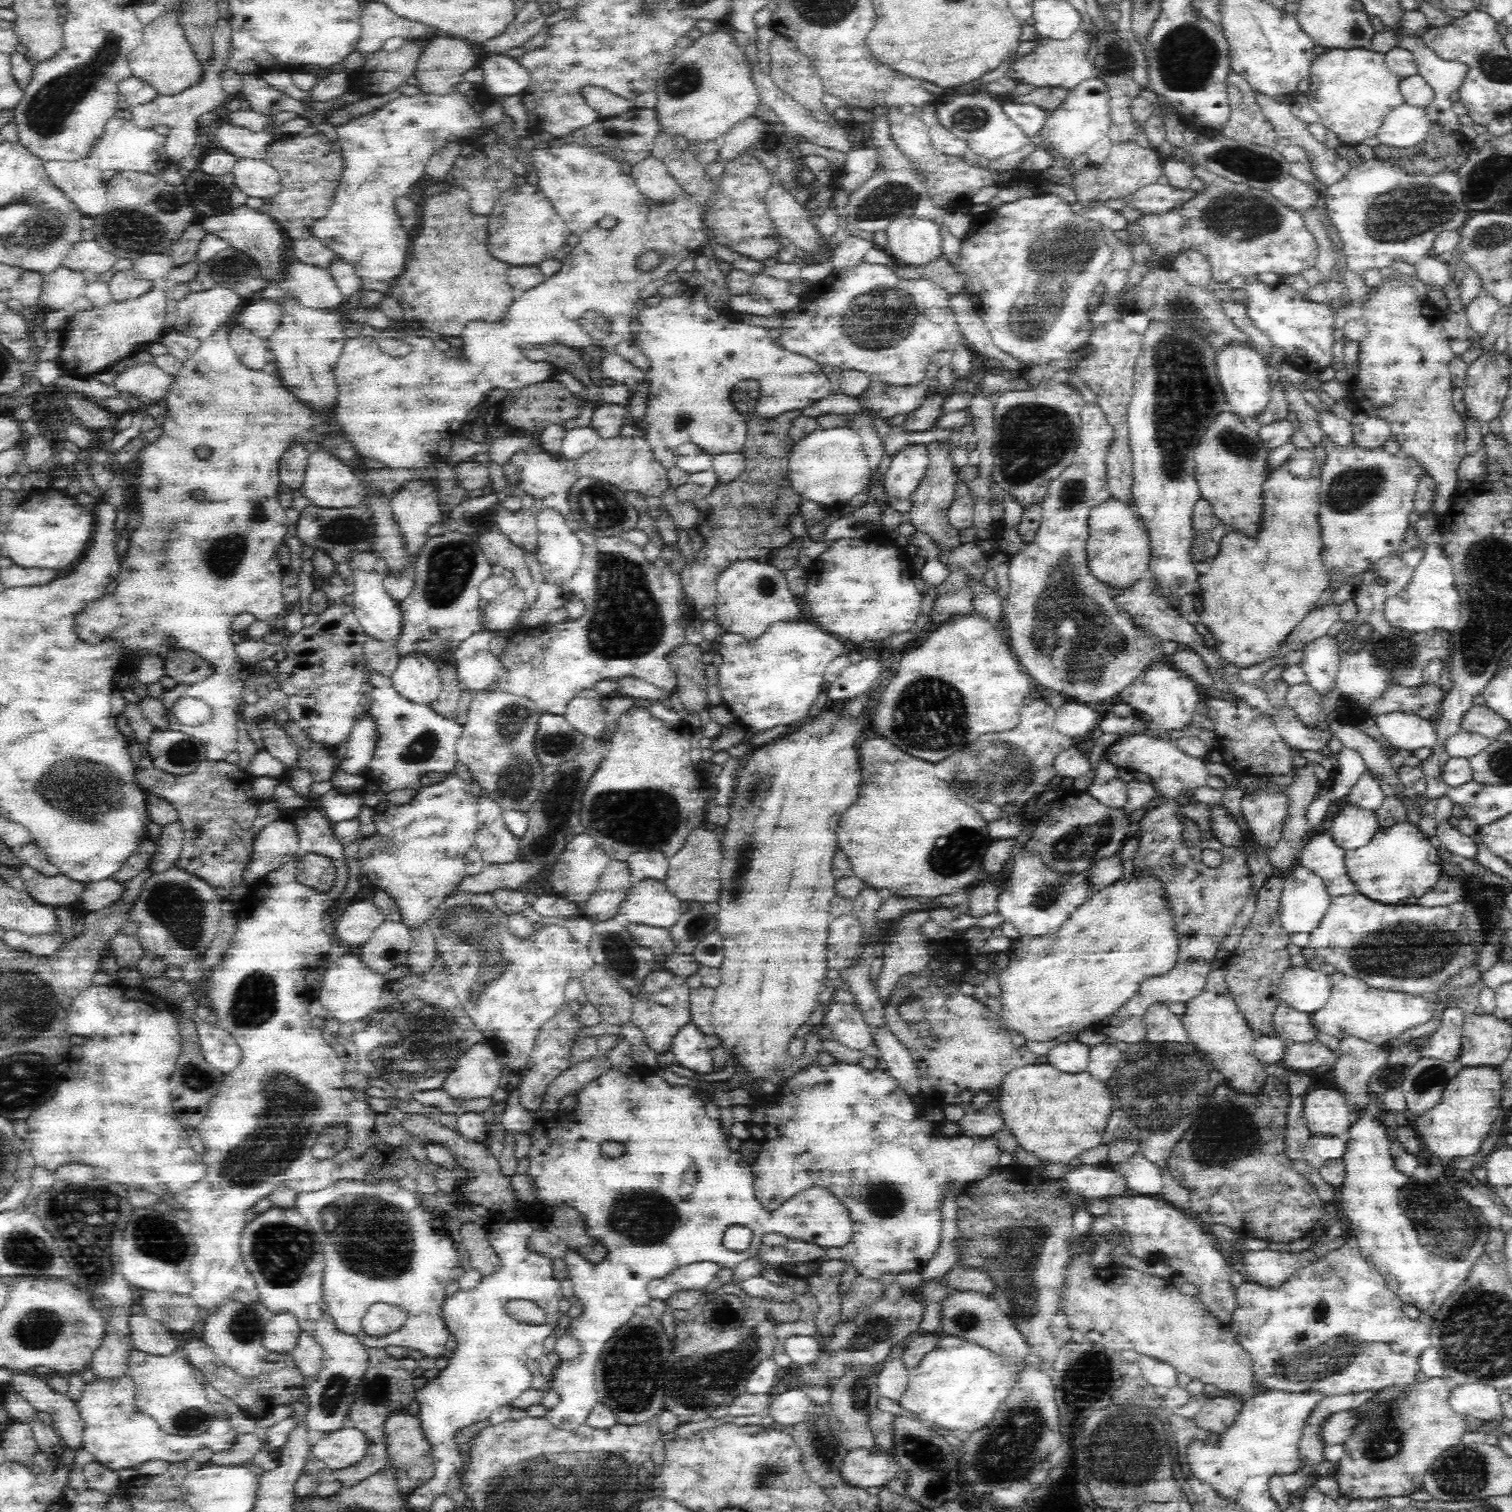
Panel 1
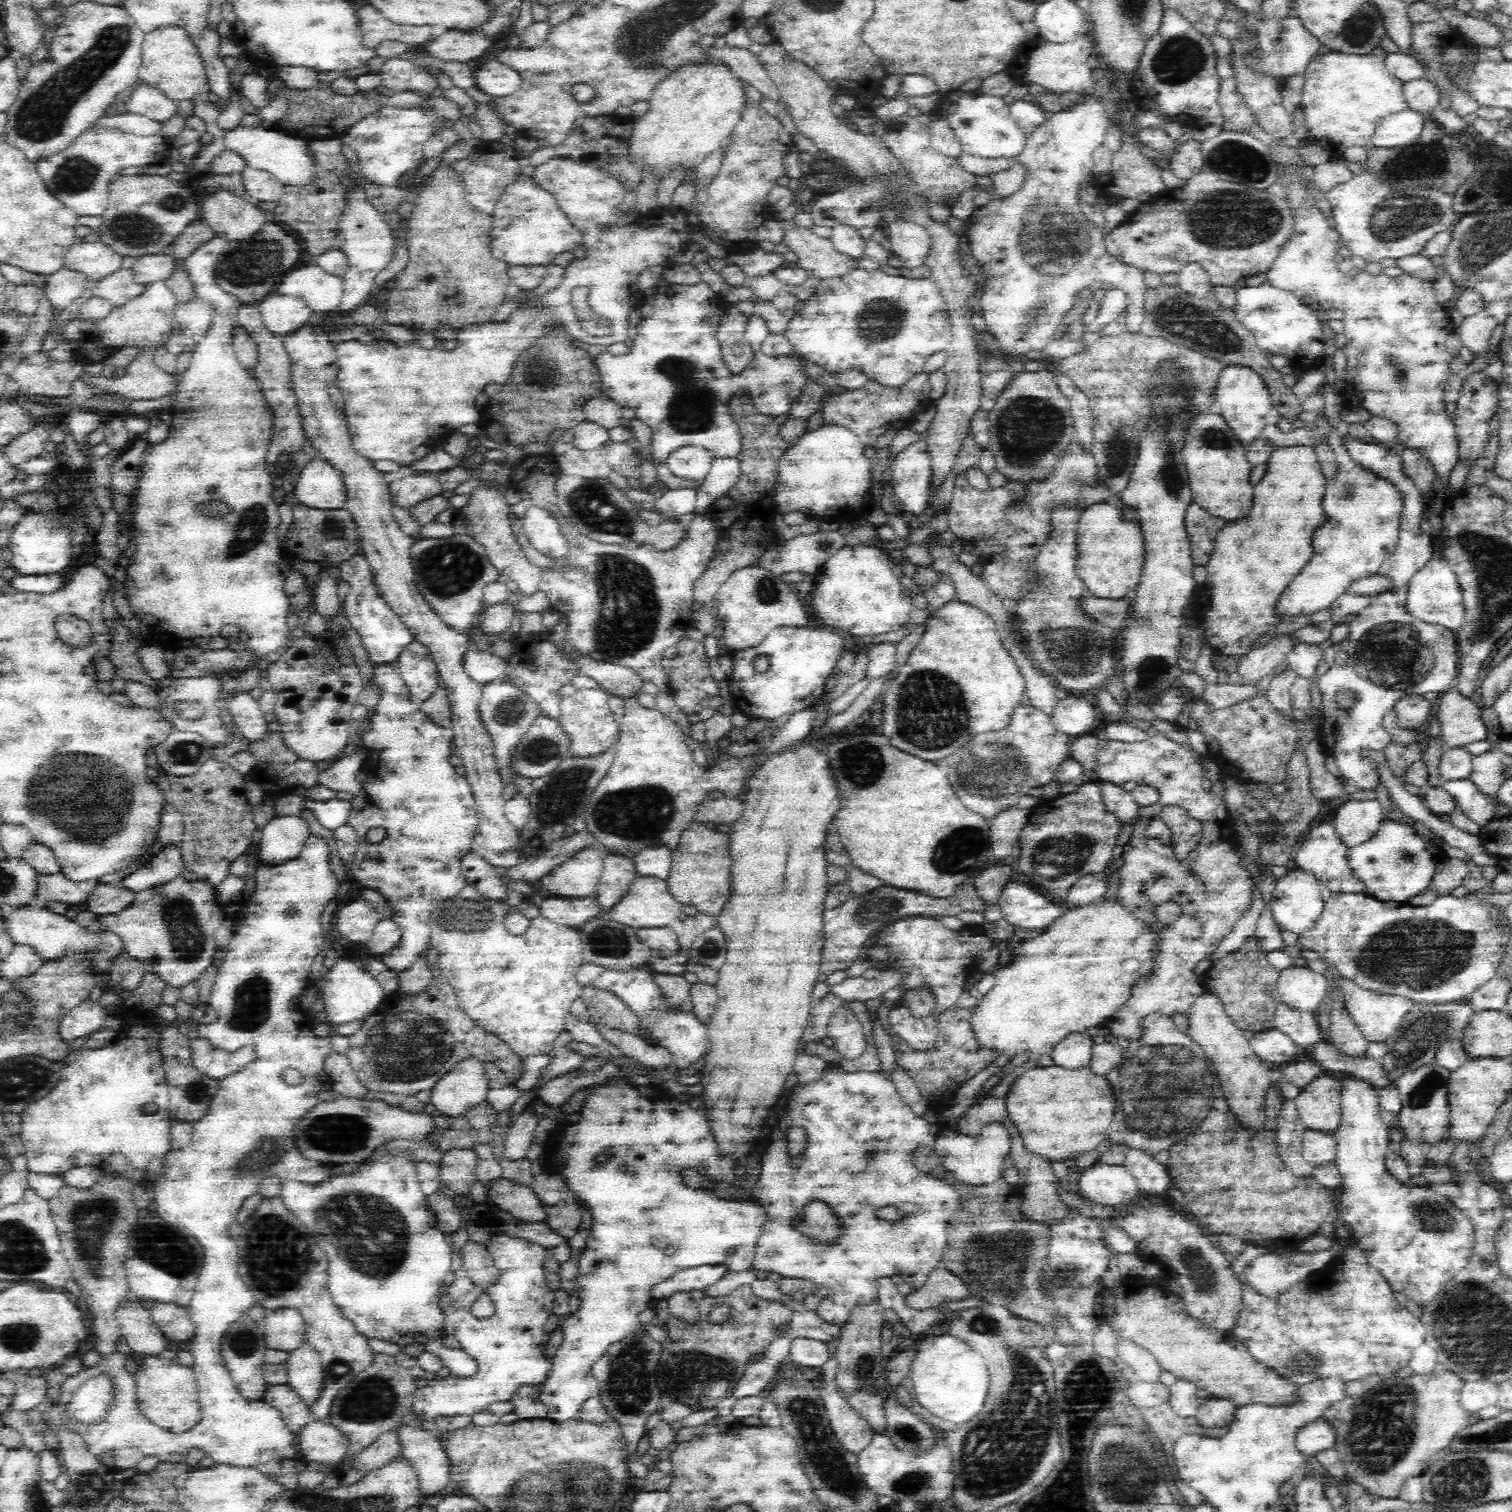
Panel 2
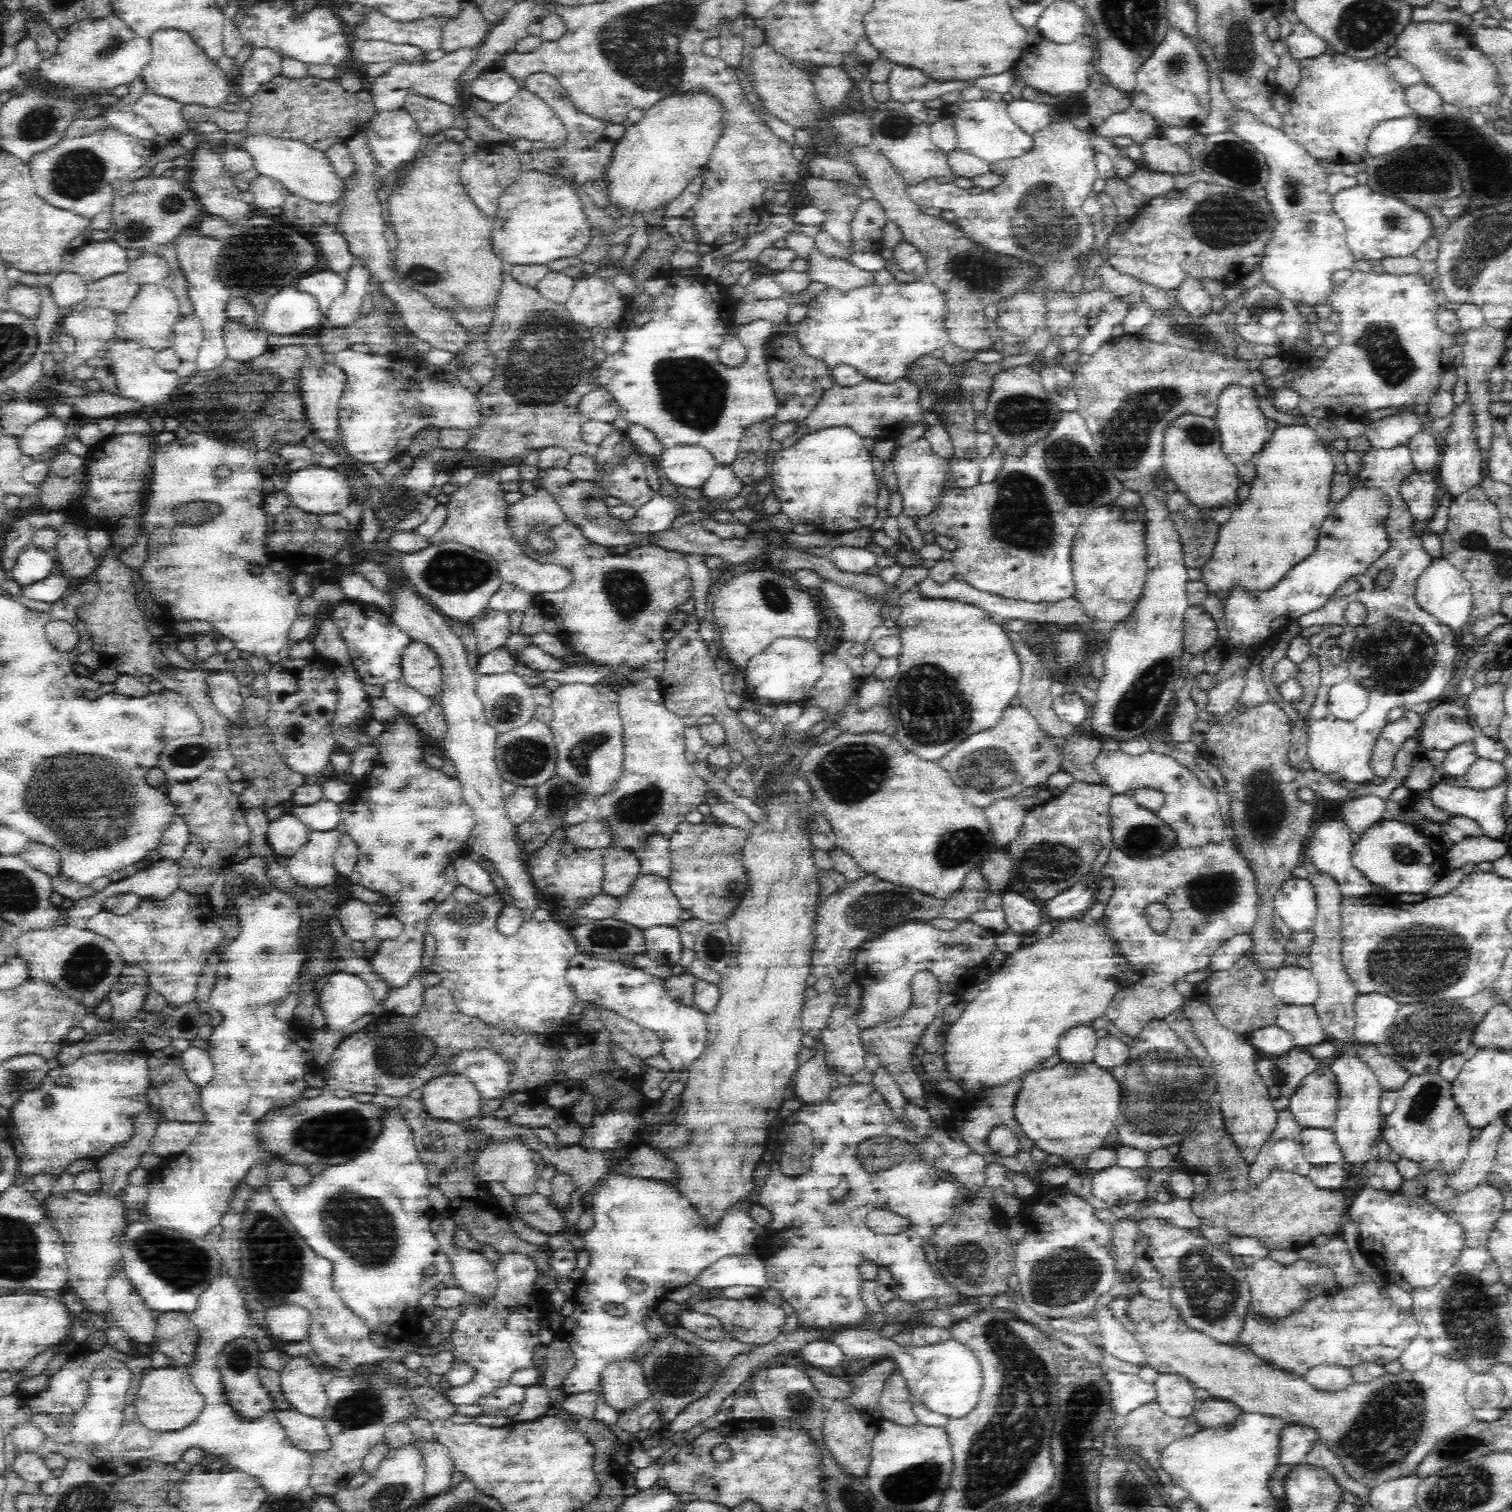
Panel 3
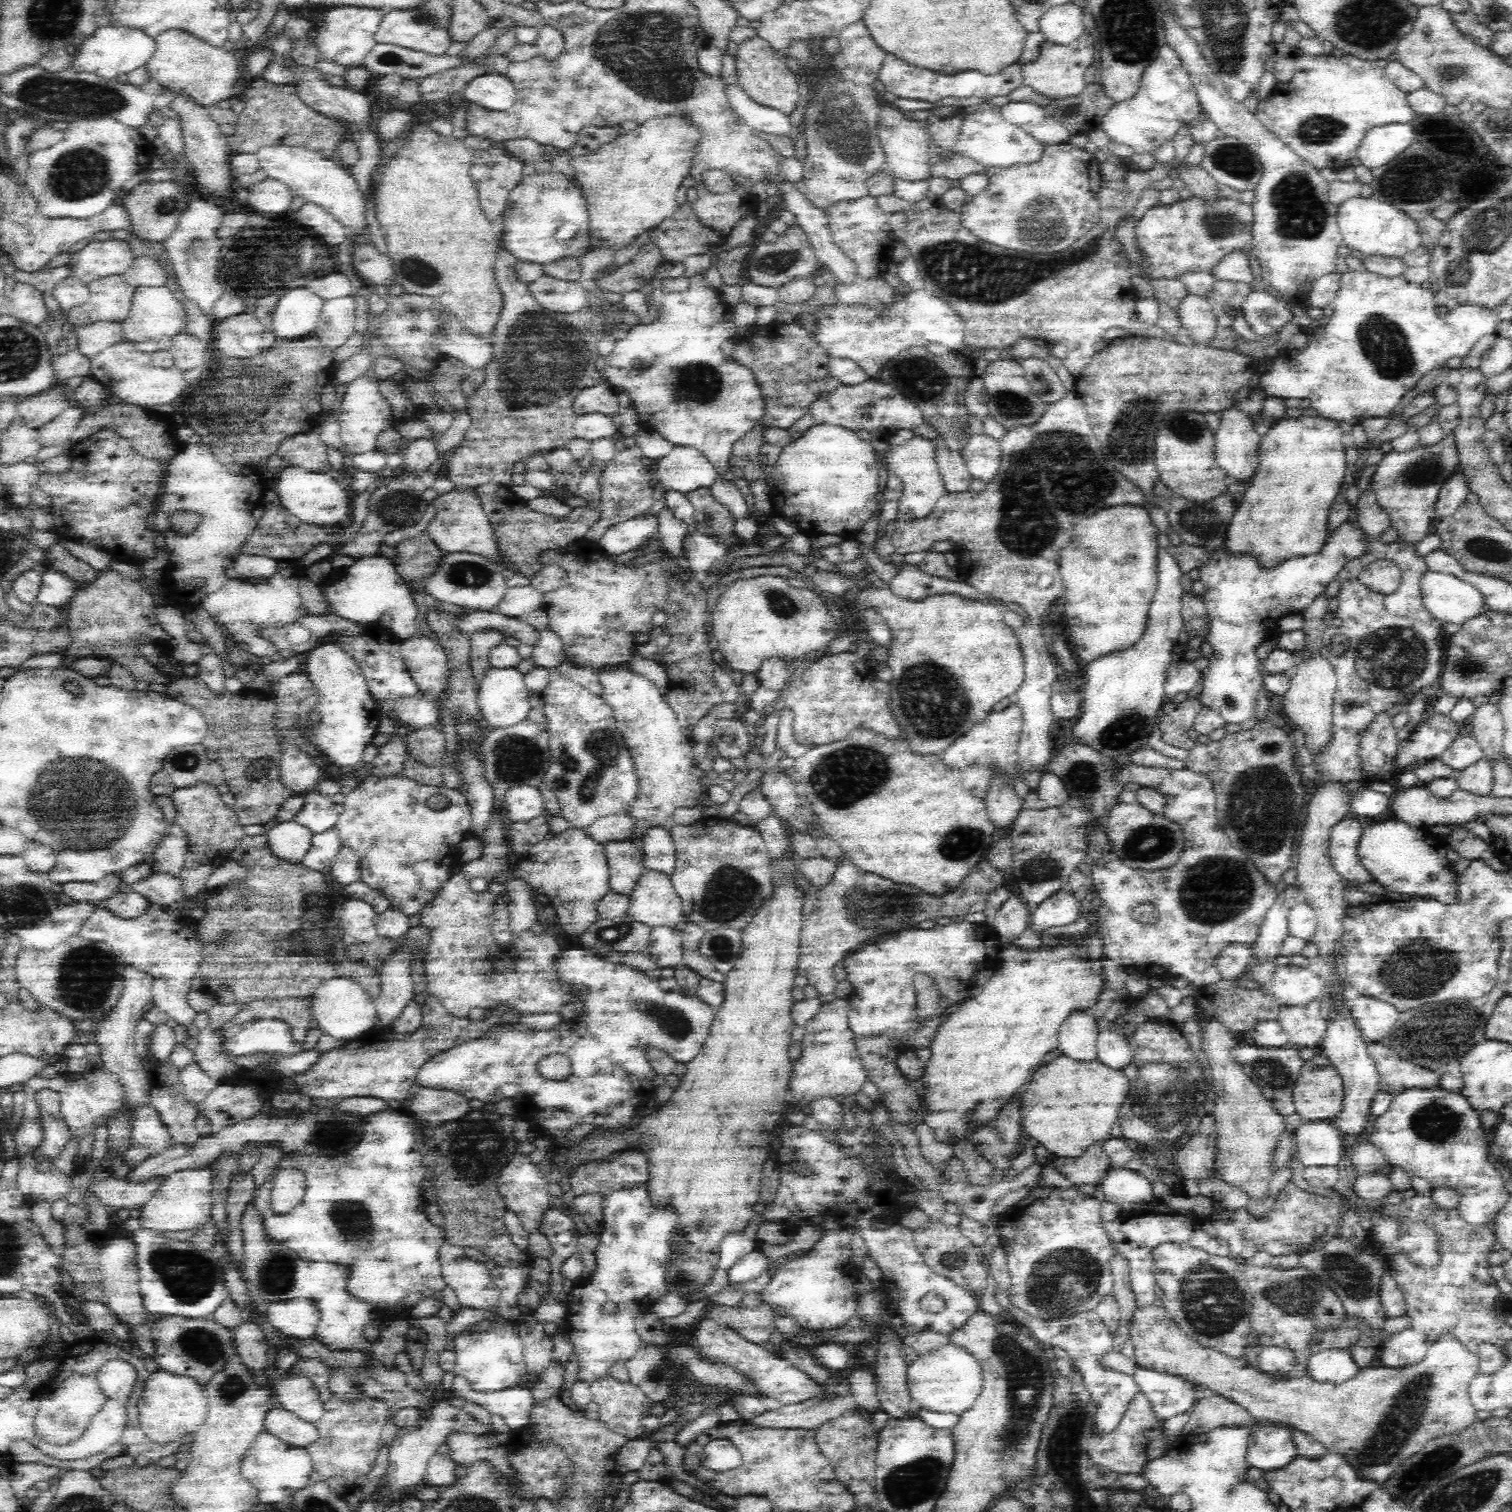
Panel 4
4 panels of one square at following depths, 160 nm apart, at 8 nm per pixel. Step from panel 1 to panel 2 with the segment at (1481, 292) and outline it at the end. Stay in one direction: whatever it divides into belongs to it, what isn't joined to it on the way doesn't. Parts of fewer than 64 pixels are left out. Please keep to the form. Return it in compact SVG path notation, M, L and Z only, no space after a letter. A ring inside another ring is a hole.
M1486 307L1475 315L1467 316L1457 328L1462 346L1468 348L1476 357L1485 353L1488 339L1496 325L1496 319L1486 311Z

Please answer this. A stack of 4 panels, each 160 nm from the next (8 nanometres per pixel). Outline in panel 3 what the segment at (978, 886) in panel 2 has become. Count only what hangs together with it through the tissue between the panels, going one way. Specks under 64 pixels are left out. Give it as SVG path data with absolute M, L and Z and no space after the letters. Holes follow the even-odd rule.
M1005 850L991 853L980 868L985 889L992 894L1001 894L1010 882L1010 870L1012 870L1011 858Z

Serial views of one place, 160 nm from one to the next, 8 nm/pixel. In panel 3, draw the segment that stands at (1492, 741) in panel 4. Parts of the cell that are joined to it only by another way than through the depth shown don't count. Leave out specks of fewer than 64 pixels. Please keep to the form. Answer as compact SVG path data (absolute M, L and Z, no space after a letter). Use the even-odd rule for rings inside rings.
M1484 682L1466 698L1466 707L1478 732L1489 738L1498 739L1503 717L1503 698L1506 685L1498 682Z

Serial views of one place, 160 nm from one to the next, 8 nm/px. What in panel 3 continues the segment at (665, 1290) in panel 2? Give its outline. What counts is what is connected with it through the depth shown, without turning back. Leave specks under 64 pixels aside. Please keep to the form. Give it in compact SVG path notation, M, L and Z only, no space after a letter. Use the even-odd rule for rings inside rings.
M761 1254L724 1257L702 1269L694 1279L700 1288L756 1286L764 1288L767 1272Z

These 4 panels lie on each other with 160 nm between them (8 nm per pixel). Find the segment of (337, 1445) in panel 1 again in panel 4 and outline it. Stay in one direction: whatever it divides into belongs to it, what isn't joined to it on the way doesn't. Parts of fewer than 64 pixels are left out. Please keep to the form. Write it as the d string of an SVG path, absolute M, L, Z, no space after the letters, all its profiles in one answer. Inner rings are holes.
M282 1408L269 1412L265 1428L268 1428L271 1434L277 1435L283 1442L300 1449L306 1449L319 1438L315 1424L305 1422L293 1412Z

